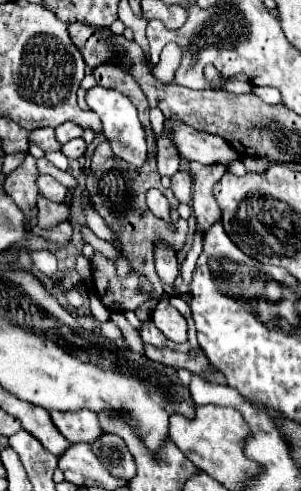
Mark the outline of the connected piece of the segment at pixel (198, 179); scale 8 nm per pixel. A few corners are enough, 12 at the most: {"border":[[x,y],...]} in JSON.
{"border":[[188,162],[192,210],[204,232],[220,220],[212,188],[224,176],[224,164]]}

